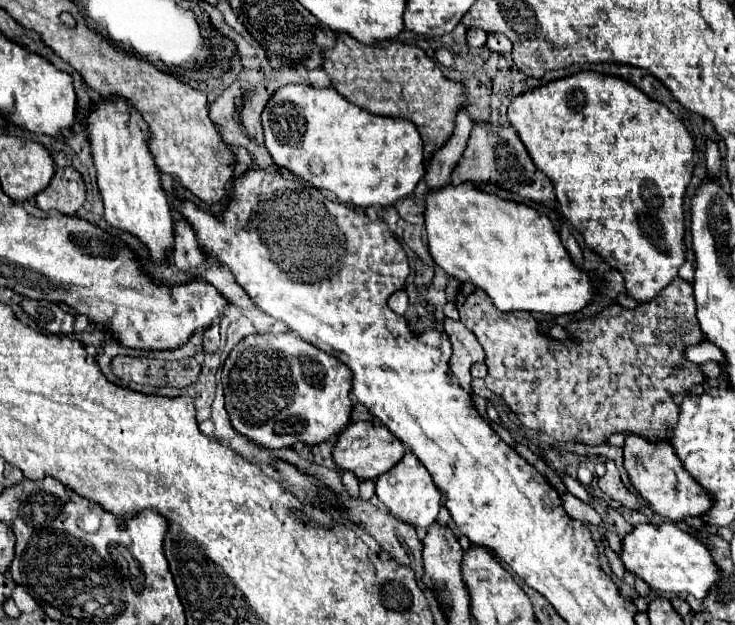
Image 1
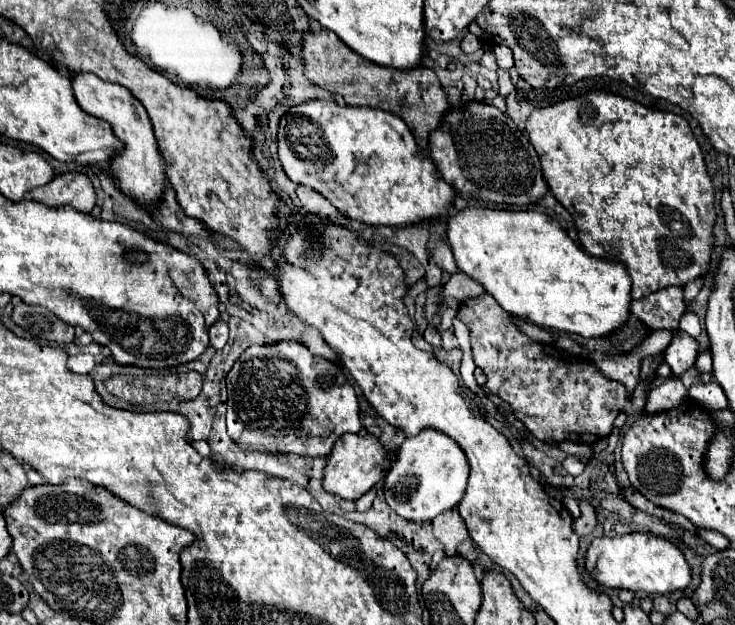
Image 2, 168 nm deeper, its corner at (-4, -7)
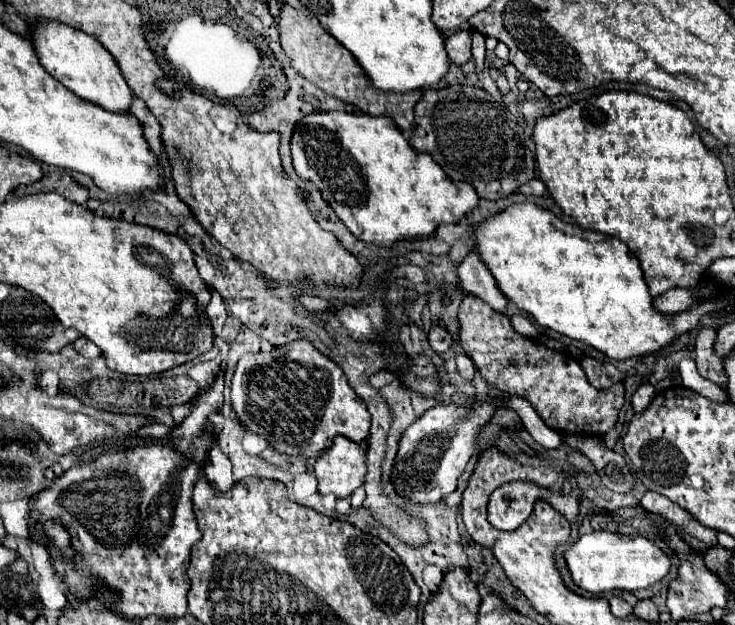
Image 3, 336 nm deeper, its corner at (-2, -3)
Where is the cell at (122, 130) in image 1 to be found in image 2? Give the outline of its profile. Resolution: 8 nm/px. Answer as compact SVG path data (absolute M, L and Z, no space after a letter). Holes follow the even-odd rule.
M72 73L70 81L72 81L72 89L74 89L74 97L76 97L78 105L86 113L108 121L112 125L116 137L122 143L126 143L124 153L114 157L112 165L108 167L108 171L118 181L118 187L124 193L130 193L132 199L142 209L152 211L162 199L166 171L162 165L162 157L160 157L160 151L158 151L158 145L154 139L154 131L152 131L152 123L148 119L146 109L142 107L142 103L138 99L134 99L134 95L126 87L112 85L92 73Z

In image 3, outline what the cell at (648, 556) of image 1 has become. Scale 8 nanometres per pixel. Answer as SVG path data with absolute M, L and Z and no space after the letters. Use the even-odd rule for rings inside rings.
M592 531L582 535L566 553L566 563L578 587L590 593L606 593L616 589L636 591L662 581L670 573L670 557L642 535L620 535L610 531Z

